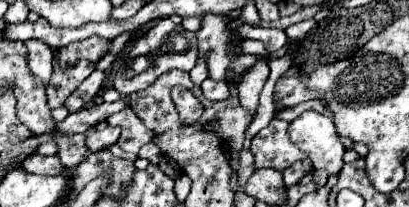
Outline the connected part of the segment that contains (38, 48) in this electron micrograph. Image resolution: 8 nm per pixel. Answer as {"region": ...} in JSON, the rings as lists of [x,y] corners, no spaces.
{"region":[[[39,40],[25,42],[25,46],[27,46],[27,66],[31,74],[41,78],[43,84],[47,86],[53,74],[53,50]]]}

